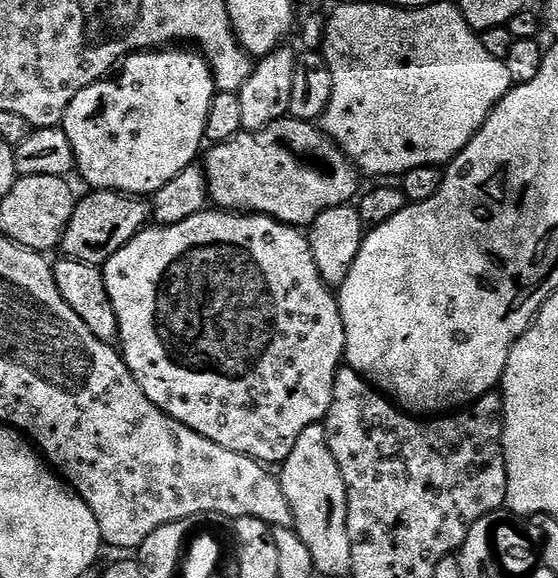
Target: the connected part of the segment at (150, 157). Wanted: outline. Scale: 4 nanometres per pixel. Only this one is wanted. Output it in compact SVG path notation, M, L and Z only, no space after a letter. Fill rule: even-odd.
M192 49L133 53L123 60L119 71L117 79L105 77L82 89L82 93L70 101L62 126L66 137L70 137L70 145L74 145L76 171L89 183L89 188L151 197L162 189L162 185L174 181L182 169L197 162L206 143L206 117L210 117L210 105L216 96L216 78L203 55Z

